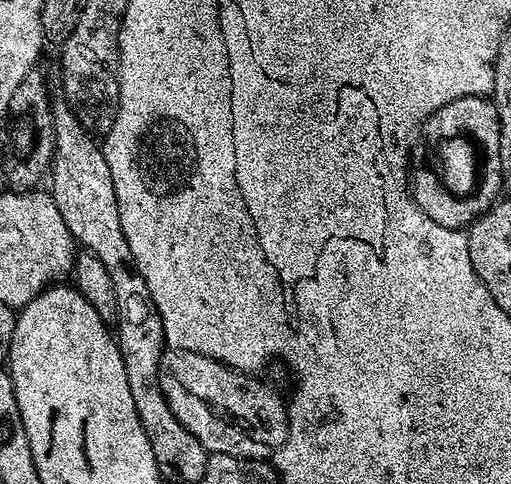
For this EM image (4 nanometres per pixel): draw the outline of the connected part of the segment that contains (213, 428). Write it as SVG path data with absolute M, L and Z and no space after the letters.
M167 348L160 358L160 388L170 409L174 409L174 417L213 455L268 461L288 440L285 398L256 379L234 373L231 367L204 354Z

